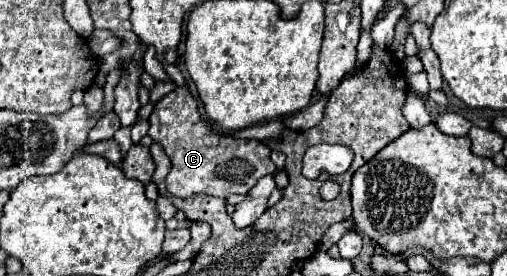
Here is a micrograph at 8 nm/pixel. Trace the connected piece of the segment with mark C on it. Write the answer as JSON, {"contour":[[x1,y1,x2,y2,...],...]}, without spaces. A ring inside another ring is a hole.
{"contour":[[176,86,170,94,158,100,148,122,148,134,154,142,162,144,168,158,172,160,172,170,166,176,166,186,168,192,178,198,188,198,200,192,218,198,248,194,260,178,276,170,274,162,270,160,272,150,266,142,214,134,208,122,200,118,198,102,186,86]]}

